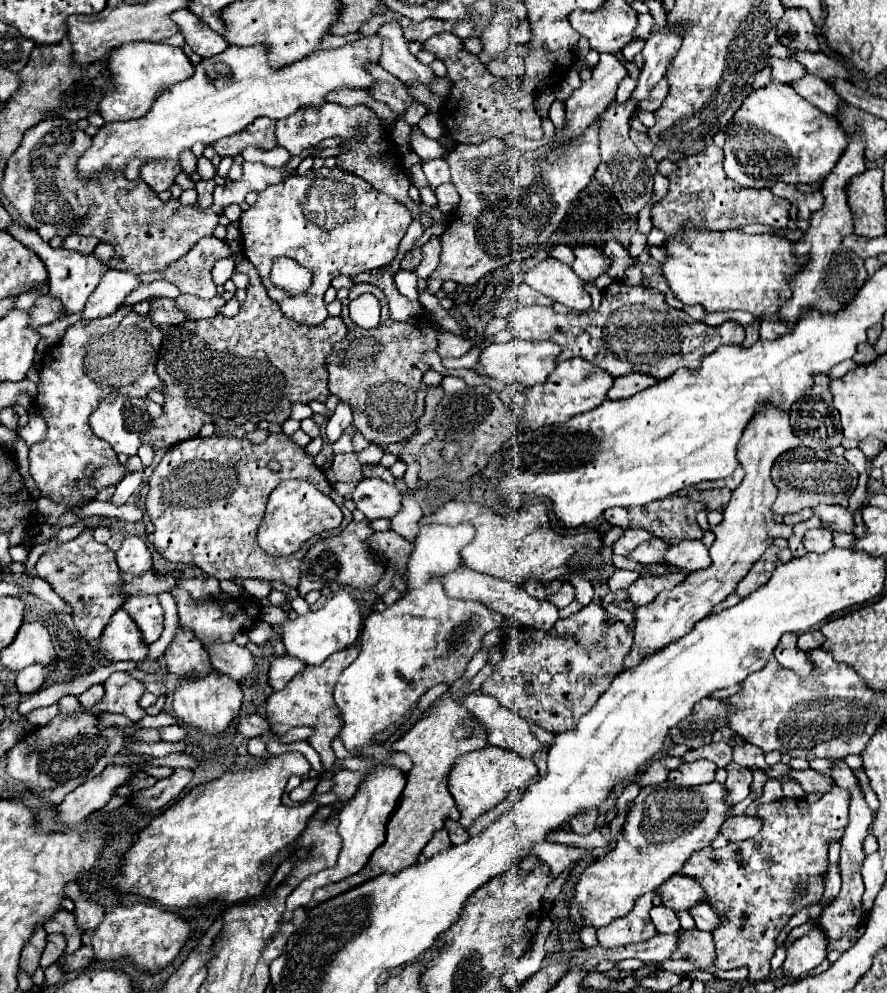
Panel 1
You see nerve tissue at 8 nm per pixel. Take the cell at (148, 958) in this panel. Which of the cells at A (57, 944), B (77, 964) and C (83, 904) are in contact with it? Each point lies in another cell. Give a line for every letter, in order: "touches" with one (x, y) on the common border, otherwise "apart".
A: apart
B: touches (92, 949)
C: touches (97, 925)

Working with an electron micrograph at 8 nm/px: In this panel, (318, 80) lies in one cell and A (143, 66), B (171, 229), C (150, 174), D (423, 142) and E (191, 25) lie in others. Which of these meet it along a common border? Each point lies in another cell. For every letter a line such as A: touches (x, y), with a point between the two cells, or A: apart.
A: touches (153, 101)
B: touches (75, 165)
C: touches (159, 162)
D: apart
E: touches (217, 54)

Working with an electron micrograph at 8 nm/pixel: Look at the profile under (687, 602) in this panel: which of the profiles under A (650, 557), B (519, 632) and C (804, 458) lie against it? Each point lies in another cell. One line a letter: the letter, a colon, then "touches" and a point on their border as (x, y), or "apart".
A: apart
B: touches (629, 653)
C: touches (773, 481)

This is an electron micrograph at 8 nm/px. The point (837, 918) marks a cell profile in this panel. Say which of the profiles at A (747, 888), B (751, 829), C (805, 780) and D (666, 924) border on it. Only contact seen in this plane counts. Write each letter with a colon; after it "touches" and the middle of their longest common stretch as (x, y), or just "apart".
A: touches (849, 808)
B: apart
C: touches (834, 779)
D: apart

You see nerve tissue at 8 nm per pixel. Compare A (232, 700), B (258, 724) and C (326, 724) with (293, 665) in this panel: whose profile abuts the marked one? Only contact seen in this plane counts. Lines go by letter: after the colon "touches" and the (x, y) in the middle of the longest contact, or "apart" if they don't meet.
A: apart
B: apart
C: touches (290, 678)

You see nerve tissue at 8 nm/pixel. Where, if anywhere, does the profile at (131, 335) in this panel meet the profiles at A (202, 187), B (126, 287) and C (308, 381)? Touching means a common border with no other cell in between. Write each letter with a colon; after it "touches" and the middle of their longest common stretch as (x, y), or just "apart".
A: apart
B: touches (104, 316)
C: touches (157, 361)

